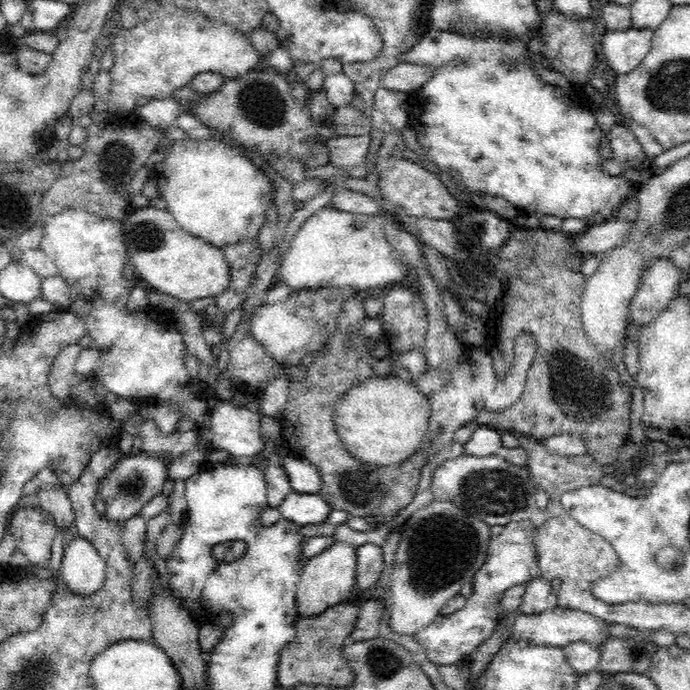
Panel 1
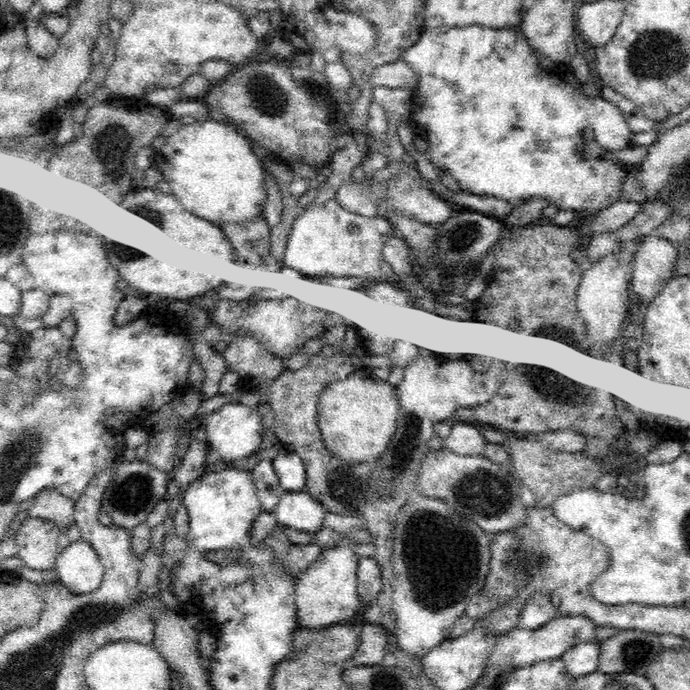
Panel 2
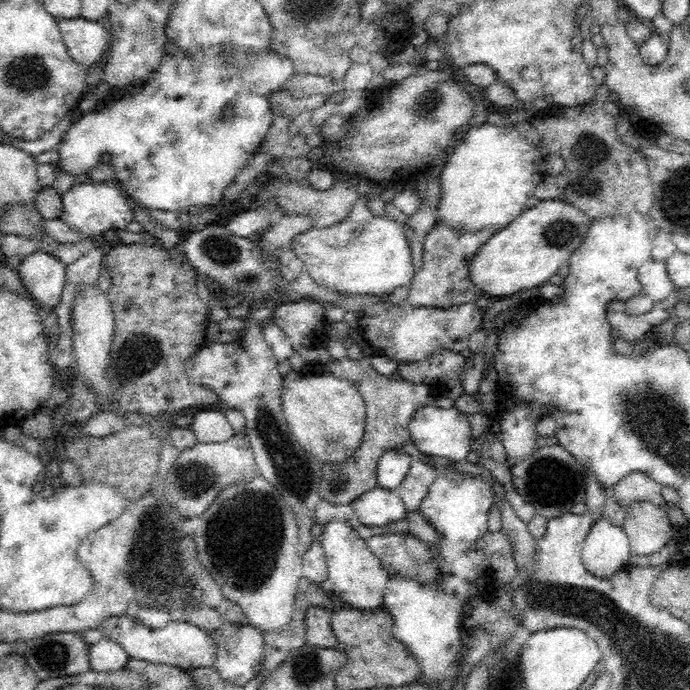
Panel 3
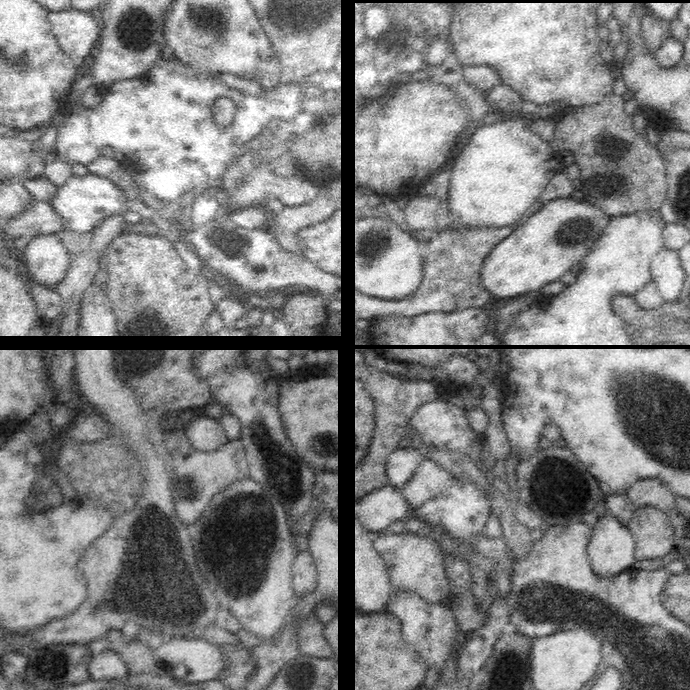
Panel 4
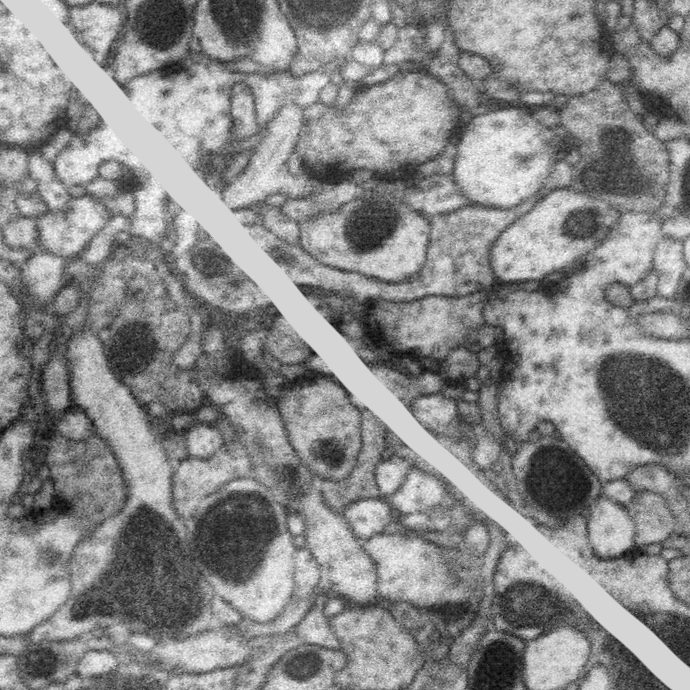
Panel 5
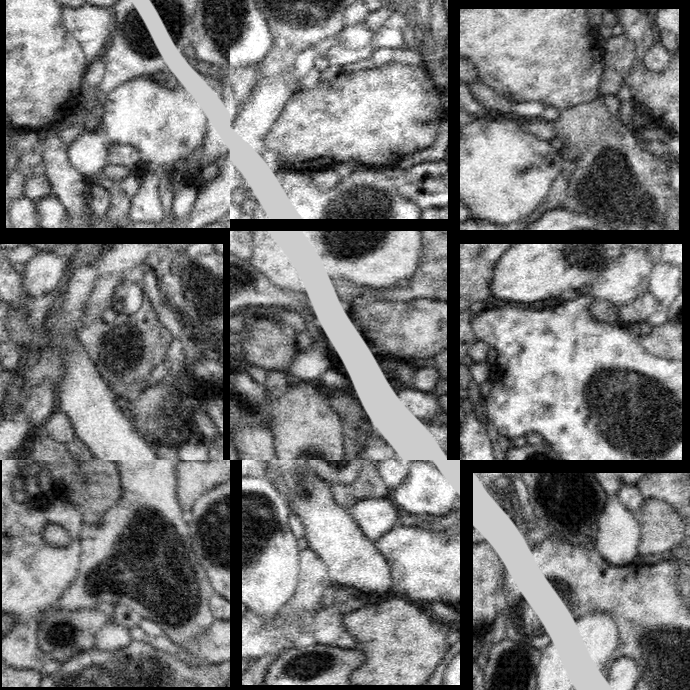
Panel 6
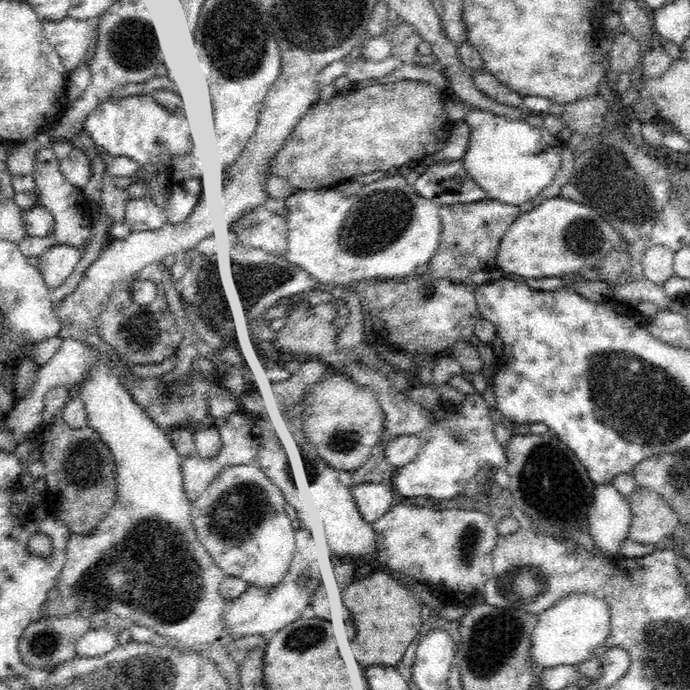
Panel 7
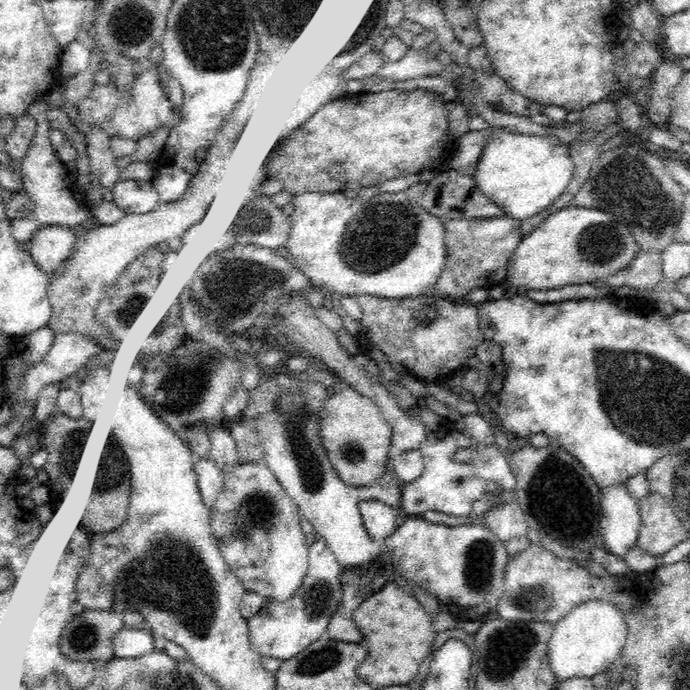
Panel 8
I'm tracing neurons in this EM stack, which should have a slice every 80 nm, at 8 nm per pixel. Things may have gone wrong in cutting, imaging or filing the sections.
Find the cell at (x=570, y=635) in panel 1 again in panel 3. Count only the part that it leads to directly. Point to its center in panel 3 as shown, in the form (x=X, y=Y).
(x=179, y=644)

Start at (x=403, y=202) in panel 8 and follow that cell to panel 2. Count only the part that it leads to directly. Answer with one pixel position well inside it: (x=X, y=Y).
(x=326, y=241)

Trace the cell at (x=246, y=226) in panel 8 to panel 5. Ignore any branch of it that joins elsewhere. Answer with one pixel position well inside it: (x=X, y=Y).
(x=271, y=218)

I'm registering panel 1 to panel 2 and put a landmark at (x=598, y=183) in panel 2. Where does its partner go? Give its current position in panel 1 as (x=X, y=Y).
(x=606, y=199)

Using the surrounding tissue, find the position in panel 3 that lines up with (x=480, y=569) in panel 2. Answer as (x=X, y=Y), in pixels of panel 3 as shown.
(x=208, y=558)

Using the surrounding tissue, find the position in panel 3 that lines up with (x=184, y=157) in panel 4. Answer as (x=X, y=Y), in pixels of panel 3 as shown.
(x=185, y=164)

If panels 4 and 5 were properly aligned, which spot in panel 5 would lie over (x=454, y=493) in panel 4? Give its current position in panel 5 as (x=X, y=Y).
(x=442, y=501)

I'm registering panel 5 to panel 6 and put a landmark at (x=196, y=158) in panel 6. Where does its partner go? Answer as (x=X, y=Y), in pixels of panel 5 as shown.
(x=217, y=146)

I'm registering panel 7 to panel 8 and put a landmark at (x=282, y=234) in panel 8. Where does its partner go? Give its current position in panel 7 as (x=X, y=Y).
(x=277, y=235)

